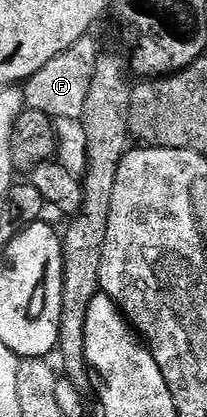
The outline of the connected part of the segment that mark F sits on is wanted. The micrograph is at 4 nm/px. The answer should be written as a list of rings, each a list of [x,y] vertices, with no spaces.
[[[92,35],[83,36],[65,50],[61,55],[46,63],[45,66],[28,79],[23,86],[24,105],[33,112],[43,113],[51,119],[82,119],[86,95],[92,85],[93,70],[96,69],[97,58],[101,54]]]

